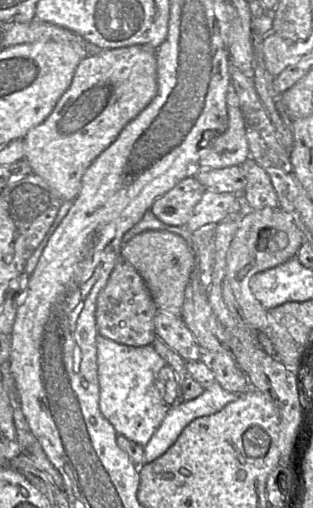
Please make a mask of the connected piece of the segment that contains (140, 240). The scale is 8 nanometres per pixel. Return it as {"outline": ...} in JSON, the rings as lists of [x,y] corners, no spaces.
{"outline":[[[144,231],[134,236],[123,246],[121,241],[120,258],[128,261],[141,275],[159,311],[181,315],[185,288],[195,266],[195,253],[183,237],[168,231]]]}

